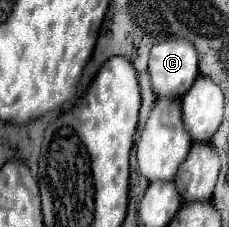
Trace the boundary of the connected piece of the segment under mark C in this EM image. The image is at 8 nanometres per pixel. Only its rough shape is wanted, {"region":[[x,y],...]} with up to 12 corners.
{"region":[[185,38],[155,44],[157,96],[183,98],[199,76]]}

